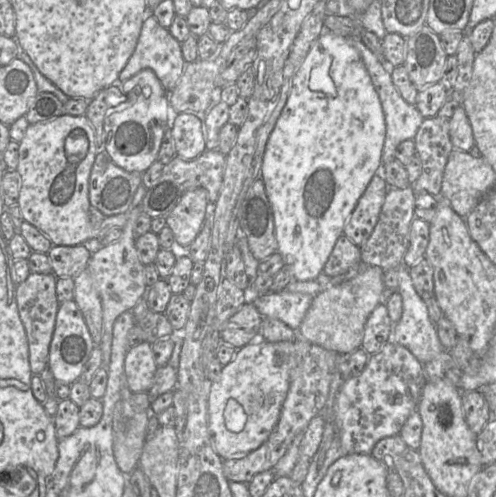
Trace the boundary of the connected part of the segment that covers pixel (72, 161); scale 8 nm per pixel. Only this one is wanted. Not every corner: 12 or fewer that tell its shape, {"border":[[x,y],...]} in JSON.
{"border":[[86,115],[29,124],[18,206],[53,245],[122,229],[89,219],[97,154]]}

